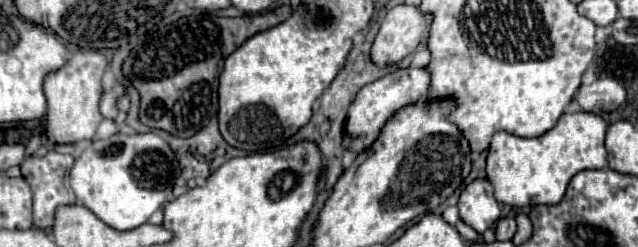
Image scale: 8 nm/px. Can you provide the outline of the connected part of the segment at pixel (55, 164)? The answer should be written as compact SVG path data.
M51 150L47 156L27 156L21 164L23 178L33 192L33 224L49 230L59 204L75 204L75 196L63 186L63 176L73 158Z

